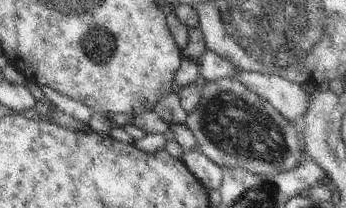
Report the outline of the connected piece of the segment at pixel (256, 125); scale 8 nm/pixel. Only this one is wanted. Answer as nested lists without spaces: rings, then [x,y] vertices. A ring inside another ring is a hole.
[[[234,78],[208,82],[185,124],[193,131],[196,149],[222,168],[242,168],[257,176],[275,176],[303,163],[306,149],[300,122],[286,119],[269,101]]]

